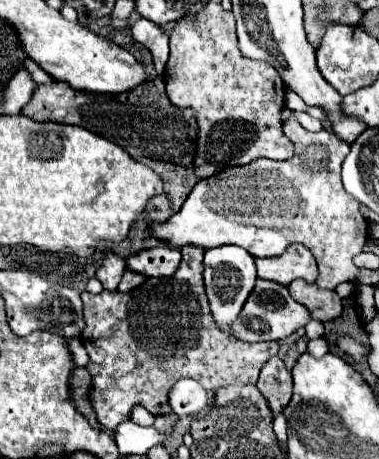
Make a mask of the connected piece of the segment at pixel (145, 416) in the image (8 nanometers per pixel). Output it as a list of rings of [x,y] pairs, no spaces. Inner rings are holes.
[[[135,406],[133,410],[131,410],[131,420],[135,422],[135,424],[139,424],[139,426],[153,426],[153,414],[149,412],[149,410],[145,410],[143,406]]]

